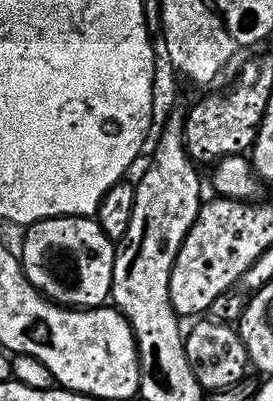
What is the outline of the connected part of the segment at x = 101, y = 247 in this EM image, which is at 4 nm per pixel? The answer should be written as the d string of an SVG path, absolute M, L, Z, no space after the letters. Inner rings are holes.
M96 217L39 219L24 232L19 257L25 278L44 294L50 302L64 308L90 308L101 306L113 289L113 259L115 245L105 235Z

